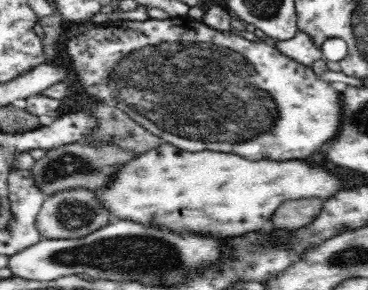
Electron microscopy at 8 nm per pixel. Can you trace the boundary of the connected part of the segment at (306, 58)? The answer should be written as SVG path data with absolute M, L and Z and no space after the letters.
M301 31L295 33L290 39L275 41L273 44L282 55L308 69L312 69L316 61L323 59L322 50Z

